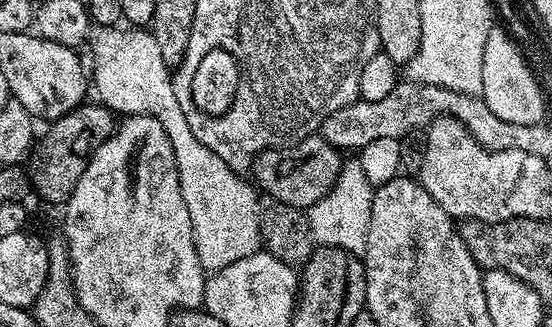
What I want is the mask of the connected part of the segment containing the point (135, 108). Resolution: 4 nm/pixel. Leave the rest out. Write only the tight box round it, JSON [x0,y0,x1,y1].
[90,27,262,270]

